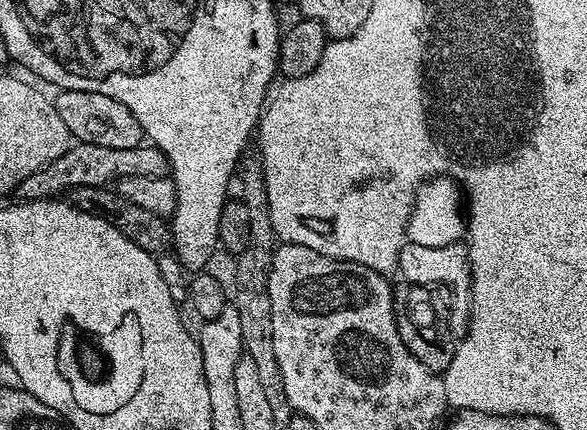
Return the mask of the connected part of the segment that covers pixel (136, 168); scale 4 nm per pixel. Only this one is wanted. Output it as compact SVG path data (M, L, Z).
M78 142L71 144L64 156L56 156L56 160L52 160L52 164L48 164L40 172L32 172L32 176L28 176L18 186L16 194L24 202L54 200L77 186L105 187L124 176L165 178L169 169L164 152L160 152L160 148L153 144L139 144L136 148L100 148L100 144Z

